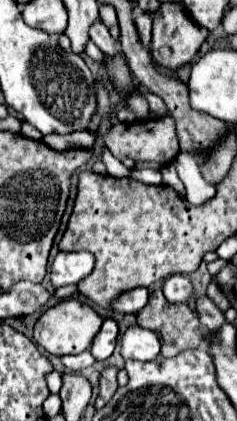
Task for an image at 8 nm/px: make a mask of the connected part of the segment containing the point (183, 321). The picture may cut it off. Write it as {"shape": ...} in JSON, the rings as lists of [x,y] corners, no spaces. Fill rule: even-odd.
{"shape":[[[158,283],[150,285],[150,299],[148,299],[146,307],[136,313],[136,323],[144,329],[154,331],[160,337],[164,357],[176,357],[184,349],[198,349],[202,343],[202,331],[198,327],[198,317],[194,315],[194,311],[184,303],[176,305],[176,303],[164,301],[164,295],[160,293]]]}

